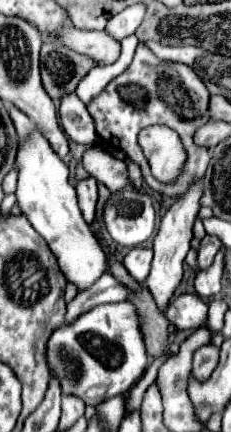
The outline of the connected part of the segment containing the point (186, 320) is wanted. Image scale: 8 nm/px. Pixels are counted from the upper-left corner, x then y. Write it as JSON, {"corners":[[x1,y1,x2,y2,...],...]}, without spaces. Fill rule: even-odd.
{"corners":[[177,295,165,309,165,317,179,331,207,327,207,303,197,295]]}

